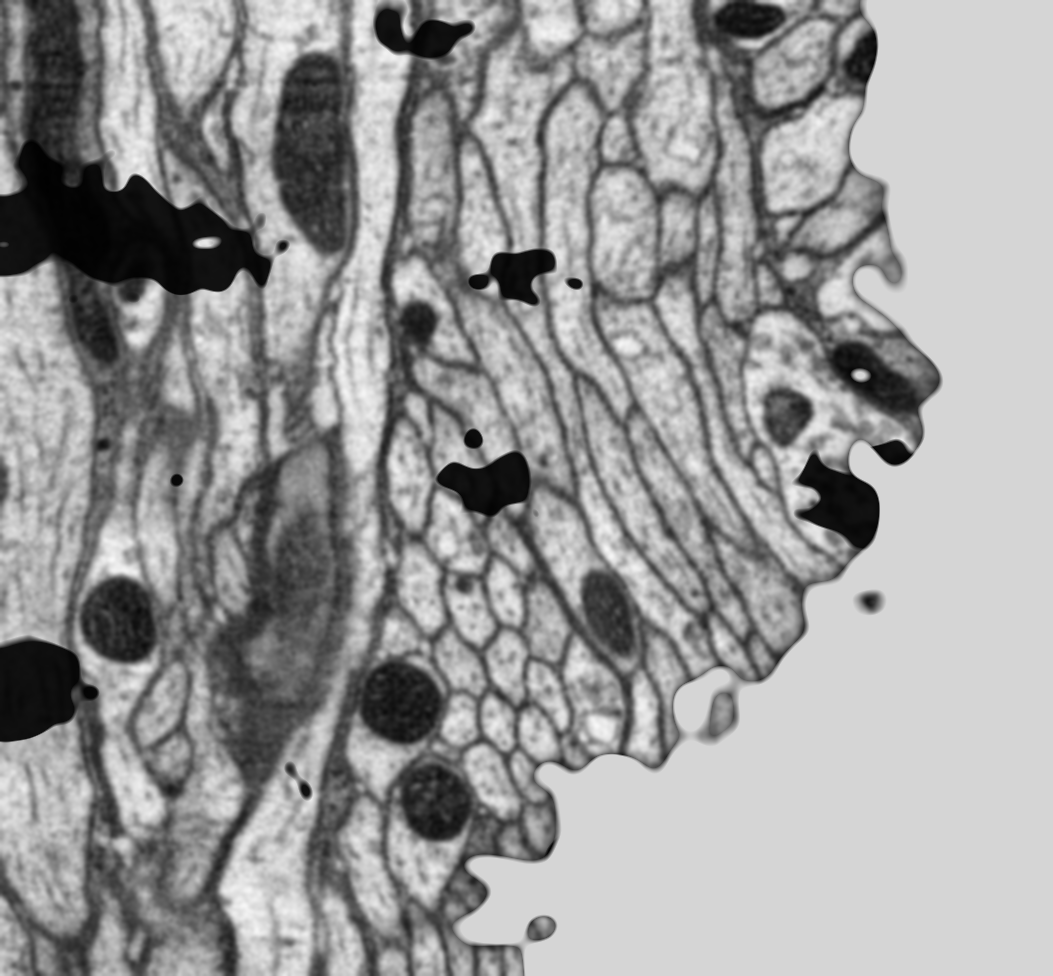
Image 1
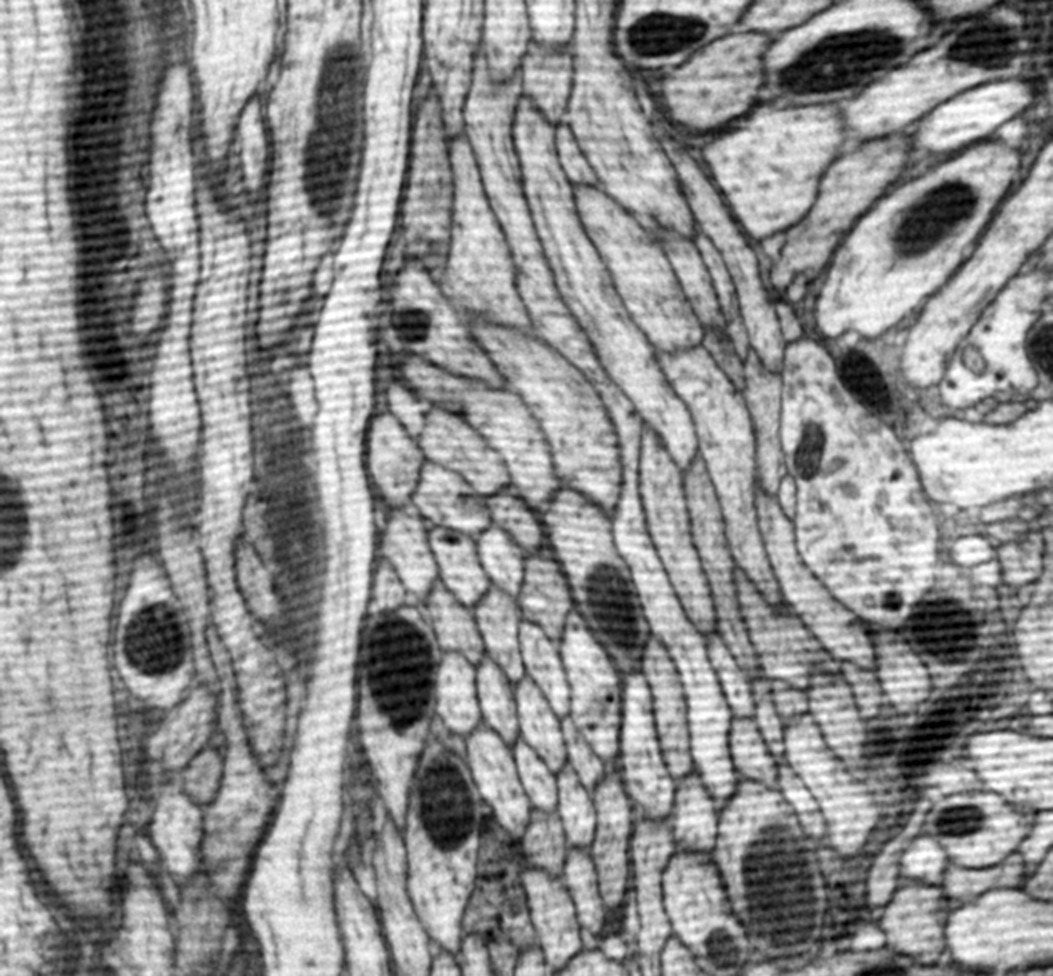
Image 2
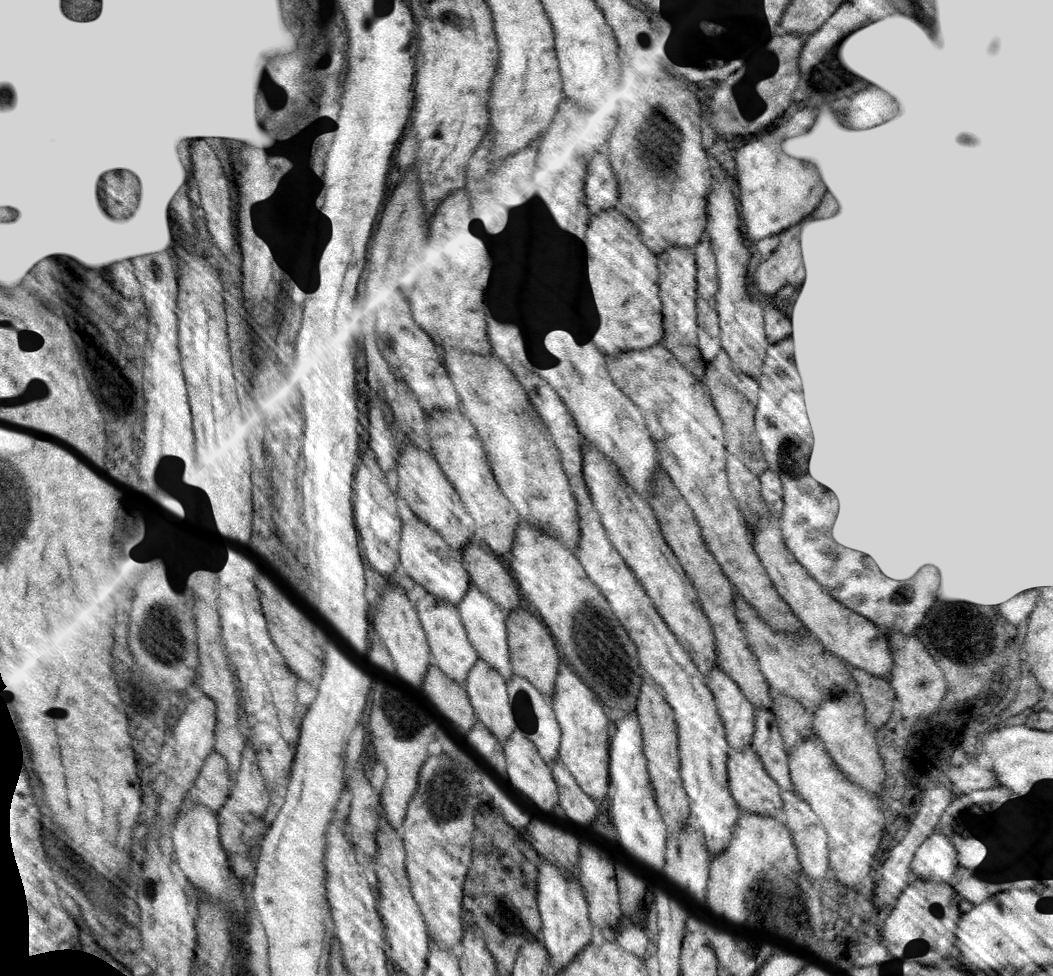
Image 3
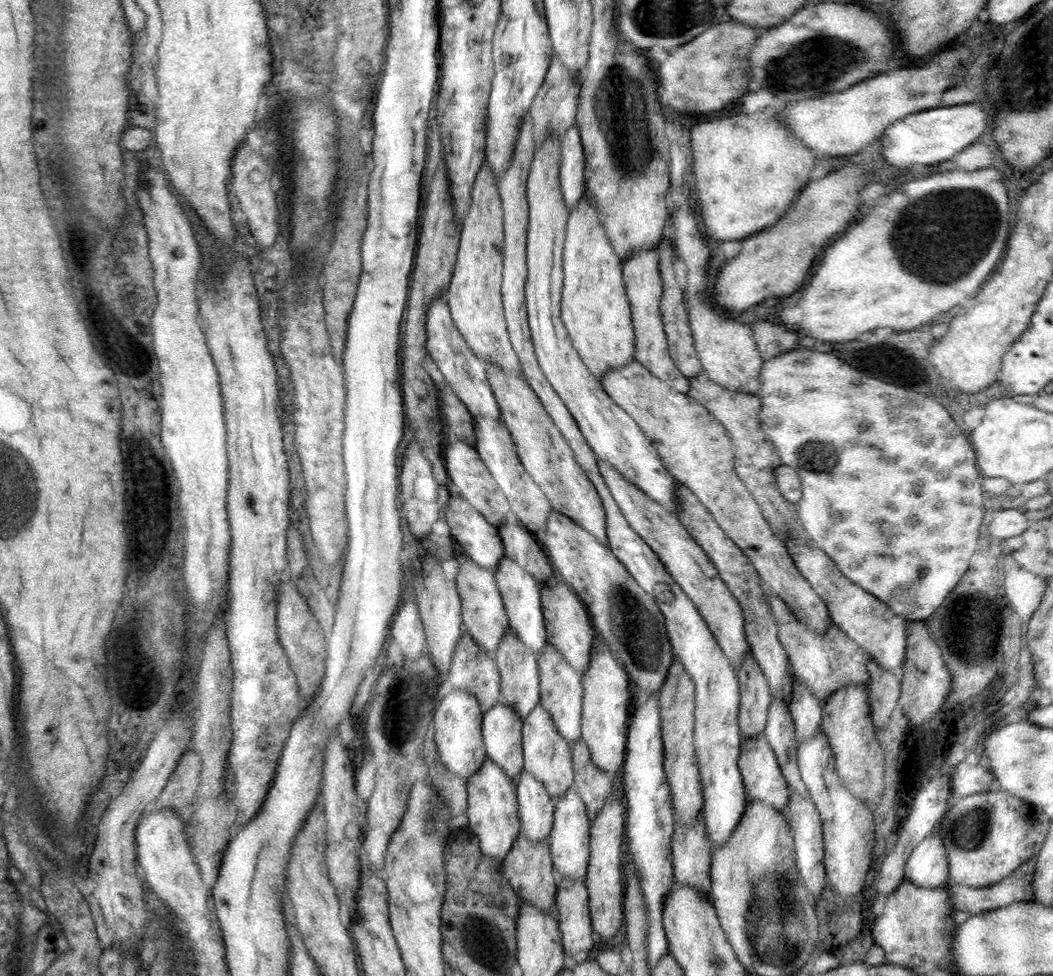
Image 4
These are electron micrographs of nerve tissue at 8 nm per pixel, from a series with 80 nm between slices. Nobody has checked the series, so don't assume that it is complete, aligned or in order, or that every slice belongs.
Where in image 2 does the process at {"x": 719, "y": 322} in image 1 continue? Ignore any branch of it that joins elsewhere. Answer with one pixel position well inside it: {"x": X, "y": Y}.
{"x": 762, "y": 392}

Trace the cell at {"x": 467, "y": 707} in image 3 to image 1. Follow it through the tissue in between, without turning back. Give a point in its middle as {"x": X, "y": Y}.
{"x": 462, "y": 669}

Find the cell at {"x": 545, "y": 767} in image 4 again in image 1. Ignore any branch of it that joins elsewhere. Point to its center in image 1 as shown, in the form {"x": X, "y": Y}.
{"x": 535, "y": 735}

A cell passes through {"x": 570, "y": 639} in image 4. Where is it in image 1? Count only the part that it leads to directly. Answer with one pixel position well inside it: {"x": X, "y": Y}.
{"x": 547, "y": 627}

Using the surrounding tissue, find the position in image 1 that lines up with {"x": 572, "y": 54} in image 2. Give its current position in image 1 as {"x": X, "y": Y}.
{"x": 641, "y": 50}

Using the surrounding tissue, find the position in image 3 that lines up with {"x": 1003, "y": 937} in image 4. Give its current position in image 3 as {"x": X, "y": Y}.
{"x": 1018, "y": 922}

